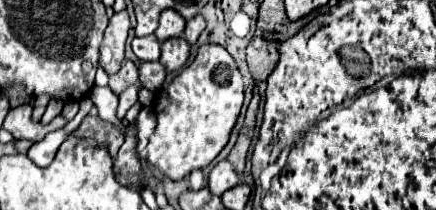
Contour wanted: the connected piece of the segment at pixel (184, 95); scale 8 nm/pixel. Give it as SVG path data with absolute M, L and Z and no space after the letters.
M203 44L193 64L189 64L157 98L155 108L157 128L147 144L147 160L155 164L171 180L181 180L193 170L209 166L213 158L225 148L229 134L239 118L241 106L243 106L243 78L235 66L235 60L227 50L223 50L223 46Z

